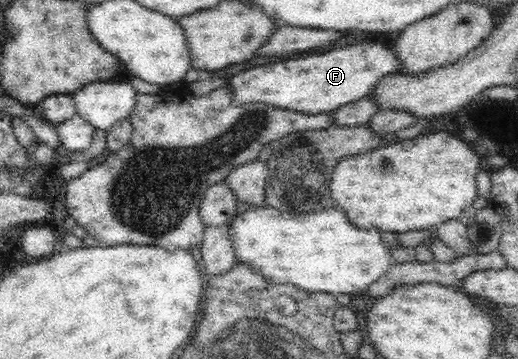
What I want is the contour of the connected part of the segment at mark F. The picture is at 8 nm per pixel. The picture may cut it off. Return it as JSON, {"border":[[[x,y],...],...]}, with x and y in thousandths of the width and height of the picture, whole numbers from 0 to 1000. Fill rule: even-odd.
{"border":[[[720,111],[668,120],[658,134],[645,134],[625,148],[614,148],[575,164],[537,164],[535,173],[492,184],[486,192],[469,195],[440,220],[440,242],[450,245],[450,290],[465,292],[504,284],[523,295],[542,298],[562,309],[577,309],[587,318],[635,318],[653,298],[670,287],[681,287],[689,276],[712,267],[712,259],[728,242],[728,231],[743,214],[774,192],[774,167],[763,156],[759,134],[751,125]]]}

